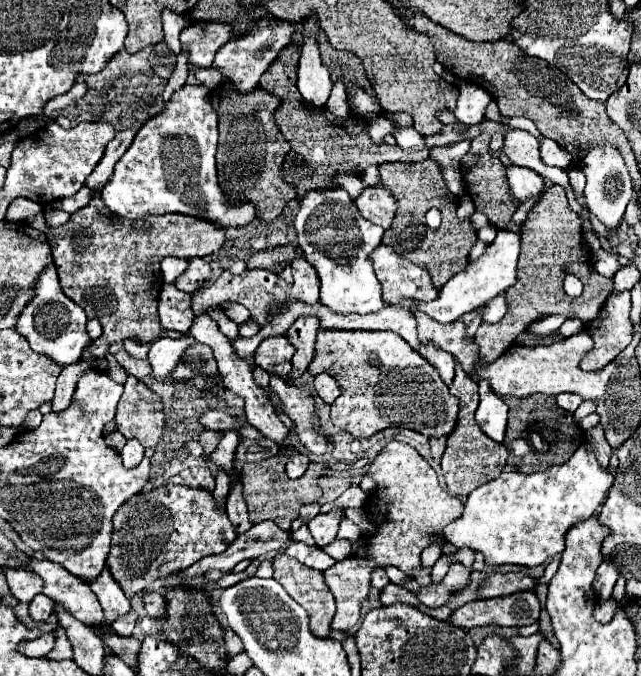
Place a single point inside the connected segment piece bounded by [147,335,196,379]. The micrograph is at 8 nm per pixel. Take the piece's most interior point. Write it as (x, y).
(164, 354)

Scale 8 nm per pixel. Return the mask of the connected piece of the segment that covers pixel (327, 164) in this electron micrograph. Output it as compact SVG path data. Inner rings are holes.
M294 45L286 47L280 57L270 65L270 69L260 77L258 87L270 91L270 95L280 99L278 111L274 111L274 121L282 135L290 141L290 153L284 159L282 177L284 181L296 189L296 201L312 189L330 189L334 175L350 173L362 177L362 173L370 165L382 165L388 161L424 161L428 159L428 151L402 151L400 147L382 143L376 145L366 135L364 121L356 115L348 117L334 117L324 107L314 107L312 103L304 101L298 87L296 87L296 69L298 69L300 53ZM328 115L328 117L326 117Z

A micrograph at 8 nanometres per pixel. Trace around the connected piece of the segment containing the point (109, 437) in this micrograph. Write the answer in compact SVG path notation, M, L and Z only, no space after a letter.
M119 431L104 434L104 440L109 447L118 452L127 442L127 439Z

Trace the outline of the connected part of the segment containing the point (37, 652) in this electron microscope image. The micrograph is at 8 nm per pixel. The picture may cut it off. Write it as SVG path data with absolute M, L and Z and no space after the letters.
M50 631L34 641L26 641L22 645L22 653L26 653L28 657L44 657L50 653L50 649L54 649L54 643L56 643L56 635L54 631Z

